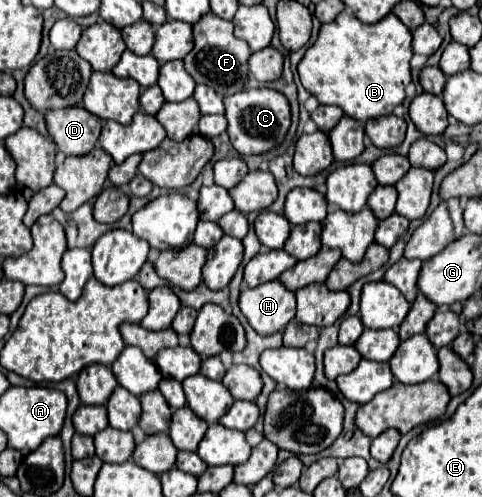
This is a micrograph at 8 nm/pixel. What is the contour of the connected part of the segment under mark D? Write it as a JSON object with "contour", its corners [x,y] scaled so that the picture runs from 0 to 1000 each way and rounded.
{"contour":[[[141,213],[133,221],[108,221],[91,229],[95,258],[116,294],[137,310],[183,310],[212,262],[212,241],[174,221],[170,213]]]}

